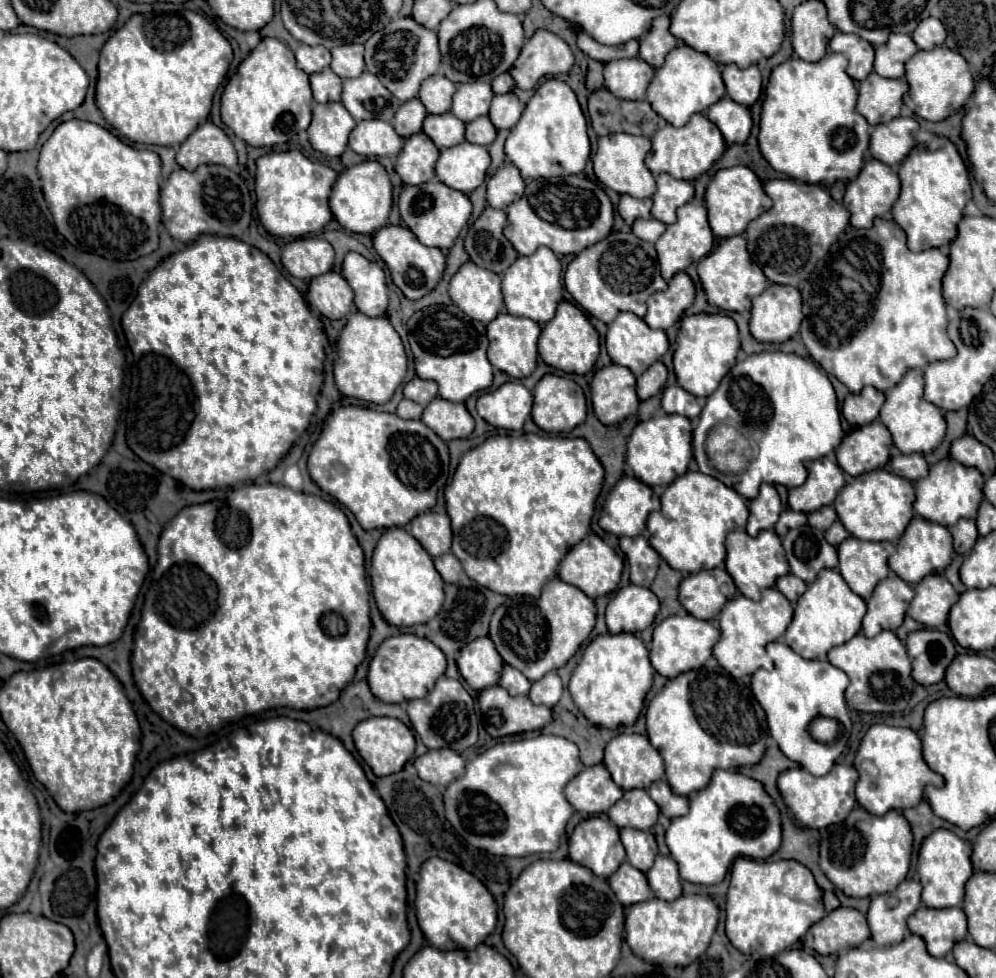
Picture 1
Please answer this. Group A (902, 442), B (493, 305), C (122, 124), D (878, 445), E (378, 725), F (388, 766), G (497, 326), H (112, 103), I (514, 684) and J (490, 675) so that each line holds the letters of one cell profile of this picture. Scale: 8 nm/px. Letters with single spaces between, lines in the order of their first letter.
A
B
C H
D
E F
G
I
J

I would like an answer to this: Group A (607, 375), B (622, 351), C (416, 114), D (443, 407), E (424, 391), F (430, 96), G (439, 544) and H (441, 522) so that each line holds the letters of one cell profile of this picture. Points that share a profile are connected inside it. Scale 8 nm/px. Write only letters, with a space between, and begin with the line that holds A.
A
B
C
D
E
F
G H

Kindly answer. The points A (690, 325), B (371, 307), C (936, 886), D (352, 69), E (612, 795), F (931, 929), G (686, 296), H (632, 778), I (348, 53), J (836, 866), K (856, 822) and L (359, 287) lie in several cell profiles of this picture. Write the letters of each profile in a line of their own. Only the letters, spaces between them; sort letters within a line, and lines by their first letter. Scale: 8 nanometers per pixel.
A
B L
C
D I
E
F
G
H
J K

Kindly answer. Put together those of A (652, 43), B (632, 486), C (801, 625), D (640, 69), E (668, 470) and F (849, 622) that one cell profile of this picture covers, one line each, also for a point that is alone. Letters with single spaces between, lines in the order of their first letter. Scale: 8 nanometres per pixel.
A
B
C F
D
E

